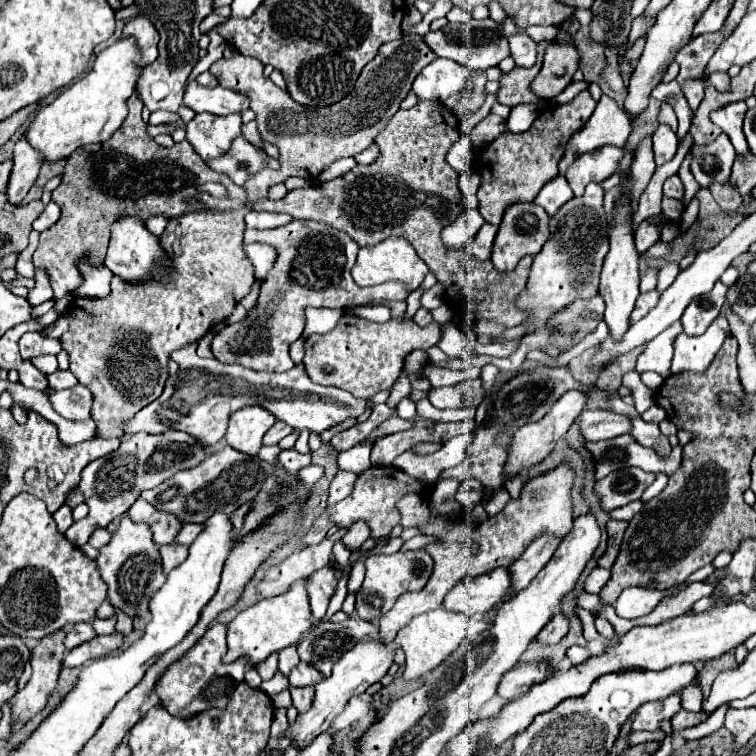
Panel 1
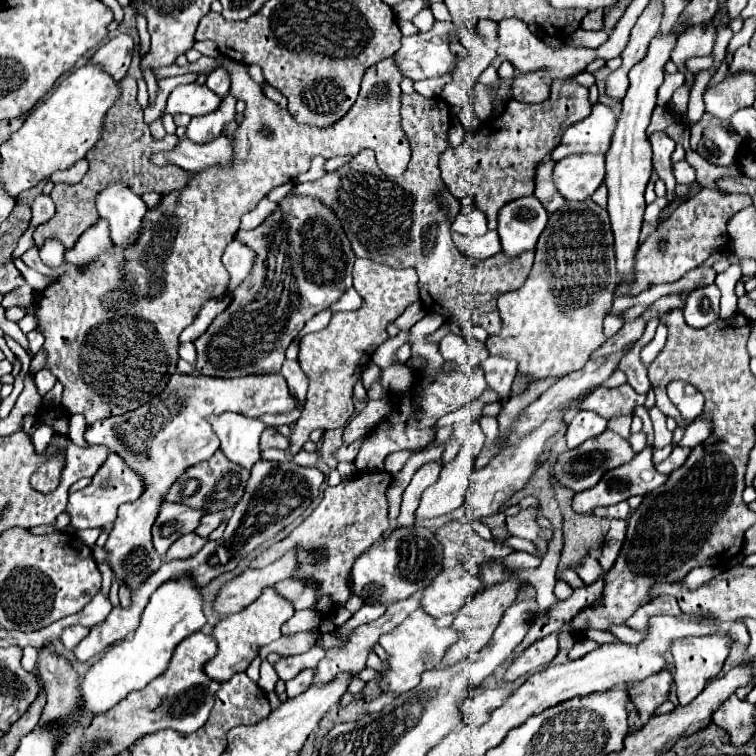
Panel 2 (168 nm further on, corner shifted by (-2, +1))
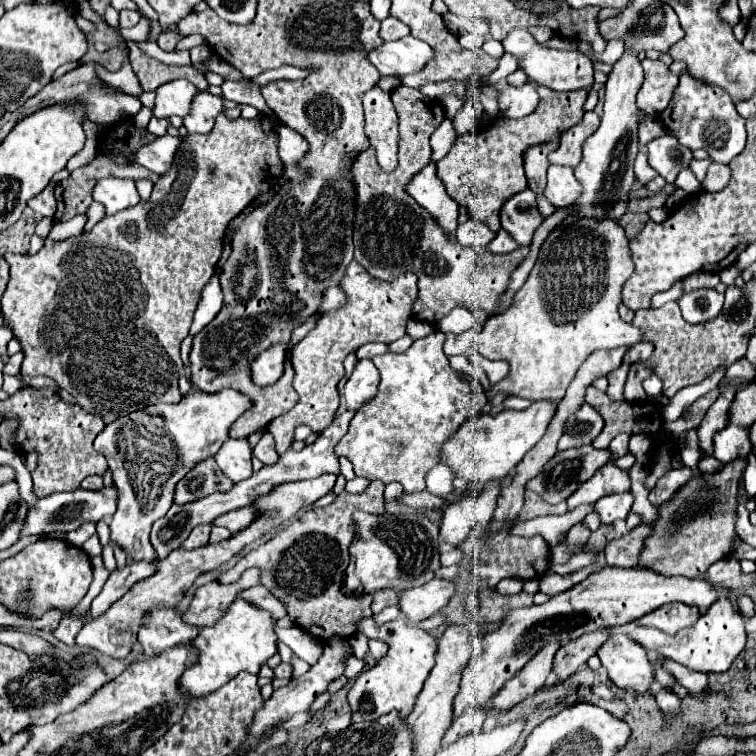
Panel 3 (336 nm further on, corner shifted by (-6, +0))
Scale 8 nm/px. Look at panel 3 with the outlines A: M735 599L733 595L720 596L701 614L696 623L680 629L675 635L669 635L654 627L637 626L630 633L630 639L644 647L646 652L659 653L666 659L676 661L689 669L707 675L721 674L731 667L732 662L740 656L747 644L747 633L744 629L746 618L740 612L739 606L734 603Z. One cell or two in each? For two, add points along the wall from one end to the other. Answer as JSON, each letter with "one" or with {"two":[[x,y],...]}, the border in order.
{"A":"one"}

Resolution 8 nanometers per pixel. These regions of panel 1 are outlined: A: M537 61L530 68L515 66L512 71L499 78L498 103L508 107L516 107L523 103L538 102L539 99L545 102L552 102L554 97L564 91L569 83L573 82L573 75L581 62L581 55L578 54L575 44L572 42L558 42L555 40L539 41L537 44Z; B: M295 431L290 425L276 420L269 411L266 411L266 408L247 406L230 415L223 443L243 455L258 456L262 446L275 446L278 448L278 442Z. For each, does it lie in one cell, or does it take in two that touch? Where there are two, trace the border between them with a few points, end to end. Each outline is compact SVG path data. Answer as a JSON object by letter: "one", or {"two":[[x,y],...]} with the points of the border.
{"A":{"two":[[556,41],[544,50],[541,66],[529,86],[539,98]]},"B":{"two":[[276,420],[263,435],[261,439],[263,445]]}}

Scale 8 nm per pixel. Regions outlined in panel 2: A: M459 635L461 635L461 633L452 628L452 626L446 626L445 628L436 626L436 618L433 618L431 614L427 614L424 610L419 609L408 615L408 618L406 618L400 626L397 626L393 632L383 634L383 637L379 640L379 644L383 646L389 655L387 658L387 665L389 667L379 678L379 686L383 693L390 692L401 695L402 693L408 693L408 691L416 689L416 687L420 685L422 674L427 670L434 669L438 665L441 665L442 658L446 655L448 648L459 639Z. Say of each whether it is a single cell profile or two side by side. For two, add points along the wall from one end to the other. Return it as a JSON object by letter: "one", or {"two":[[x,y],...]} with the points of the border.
{"A":"one"}

